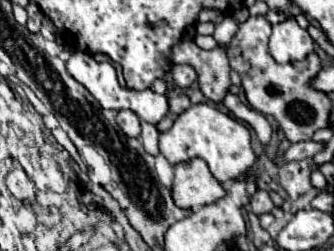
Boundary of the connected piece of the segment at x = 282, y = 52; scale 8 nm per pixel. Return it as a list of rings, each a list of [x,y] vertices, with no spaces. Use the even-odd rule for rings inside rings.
[[[294,19],[278,23],[272,27],[270,55],[276,63],[294,63],[306,59],[306,55],[316,53],[314,41],[306,29],[302,29]]]

